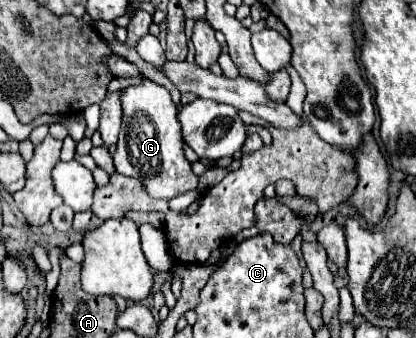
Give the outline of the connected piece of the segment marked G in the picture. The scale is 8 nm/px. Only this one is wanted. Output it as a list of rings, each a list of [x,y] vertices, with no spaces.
[[[152,81],[132,85],[122,91],[122,131],[114,153],[114,167],[126,177],[144,181],[150,197],[170,201],[186,191],[194,191],[198,175],[192,173],[190,161],[184,155],[184,141],[180,123],[176,119],[178,105],[172,101],[170,91]]]

